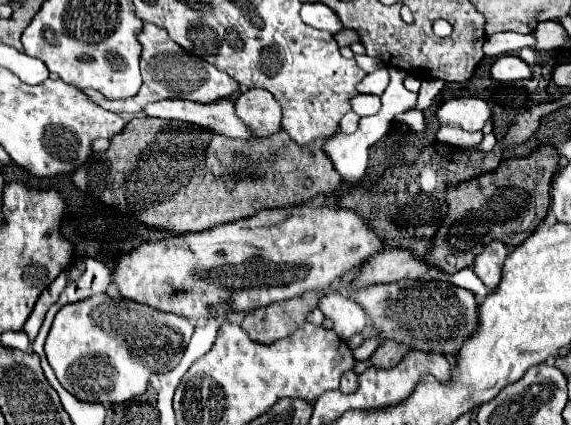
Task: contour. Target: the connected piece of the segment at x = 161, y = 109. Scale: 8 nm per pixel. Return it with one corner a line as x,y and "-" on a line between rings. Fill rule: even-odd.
159,100
151,102
143,108
145,116
161,118
161,120
181,120
189,124
197,124
201,128
209,128
211,132
229,136
229,138
251,138
251,132
245,124
235,116
231,100
219,100
213,104
199,104
191,100

